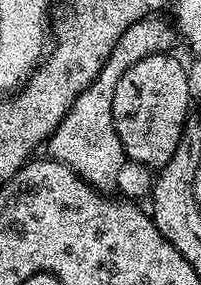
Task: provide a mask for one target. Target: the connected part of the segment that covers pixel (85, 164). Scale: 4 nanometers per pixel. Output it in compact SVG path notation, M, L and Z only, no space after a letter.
M145 17L123 32L115 44L115 49L105 59L103 69L95 81L83 90L72 104L71 110L64 116L63 122L47 141L48 155L52 159L61 161L68 168L75 170L77 176L98 191L107 192L116 187L120 167L127 158L118 131L114 128L114 96L119 79L143 58L172 51L174 42L177 42L174 27L170 23L168 26L161 18L163 17Z

